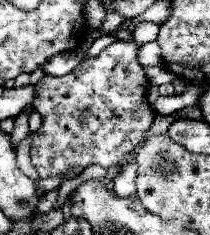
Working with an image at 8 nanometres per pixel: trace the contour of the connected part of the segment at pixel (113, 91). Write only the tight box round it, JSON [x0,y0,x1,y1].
[32,40,154,178]

